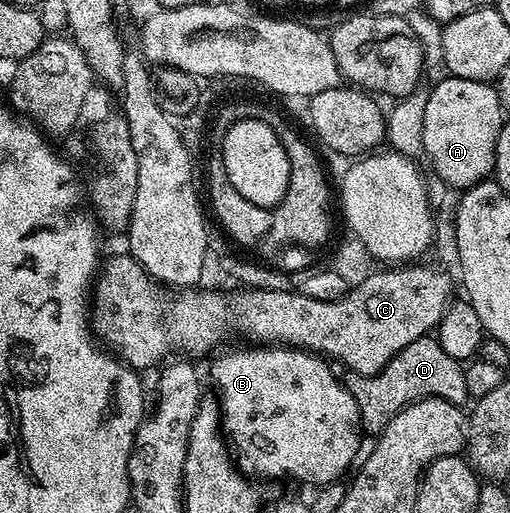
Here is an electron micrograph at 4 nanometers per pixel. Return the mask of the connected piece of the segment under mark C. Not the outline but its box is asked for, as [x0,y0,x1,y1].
[88,253,452,375]

